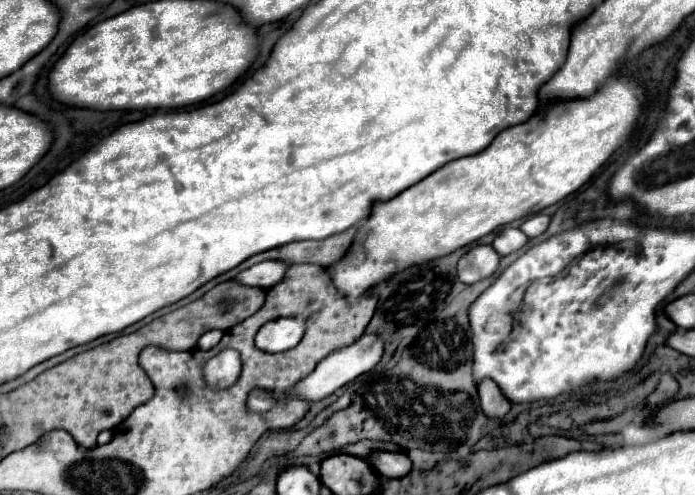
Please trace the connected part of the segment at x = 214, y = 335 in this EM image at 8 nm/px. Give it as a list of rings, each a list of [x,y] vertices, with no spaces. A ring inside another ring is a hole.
[[[218,329],[208,331],[199,338],[197,348],[207,351],[217,345],[223,335],[224,332]]]

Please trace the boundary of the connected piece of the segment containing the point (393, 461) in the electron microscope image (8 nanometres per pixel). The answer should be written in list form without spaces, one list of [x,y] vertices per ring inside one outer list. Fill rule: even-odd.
[[[377,453],[373,457],[373,467],[377,469],[377,473],[381,473],[387,479],[401,479],[405,475],[409,475],[411,471],[411,459],[405,453]]]

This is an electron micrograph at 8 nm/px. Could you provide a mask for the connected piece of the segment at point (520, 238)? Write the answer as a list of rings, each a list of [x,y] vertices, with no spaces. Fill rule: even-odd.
[[[507,227],[493,239],[493,249],[499,255],[507,255],[507,253],[521,249],[525,243],[527,243],[527,235],[523,231],[519,231],[515,227]]]

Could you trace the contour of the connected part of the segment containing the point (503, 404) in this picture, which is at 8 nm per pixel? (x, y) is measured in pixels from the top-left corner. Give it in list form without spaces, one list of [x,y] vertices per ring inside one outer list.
[[[491,379],[479,383],[479,399],[481,409],[489,419],[503,419],[511,409],[511,403],[501,395],[499,387]]]

